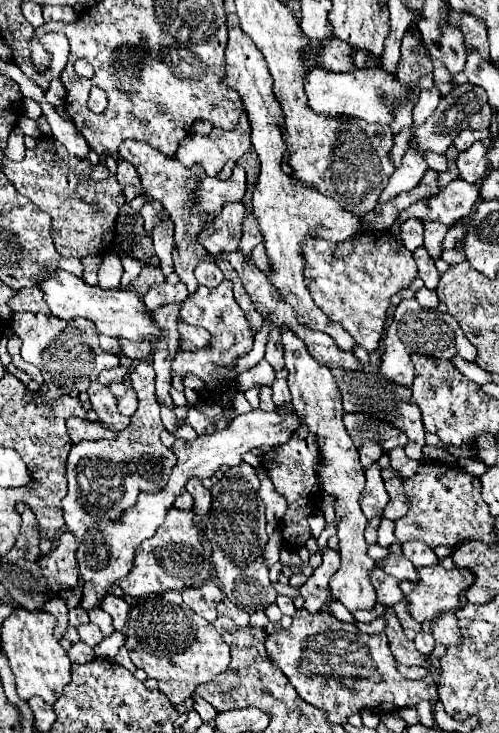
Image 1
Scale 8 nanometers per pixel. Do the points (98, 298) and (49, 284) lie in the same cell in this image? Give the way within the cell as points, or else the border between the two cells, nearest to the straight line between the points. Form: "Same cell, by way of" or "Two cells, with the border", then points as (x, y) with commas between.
Same cell, by way of (97, 300)

